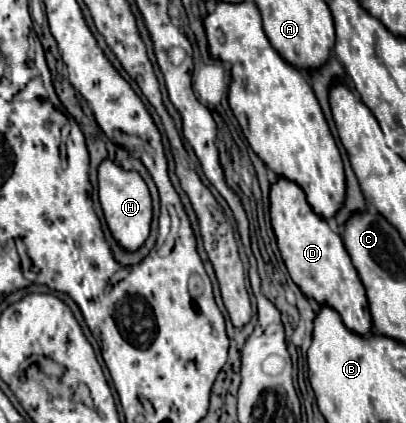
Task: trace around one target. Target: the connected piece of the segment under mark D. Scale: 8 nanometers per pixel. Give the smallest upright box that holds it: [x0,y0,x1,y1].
[269,177,371,335]

